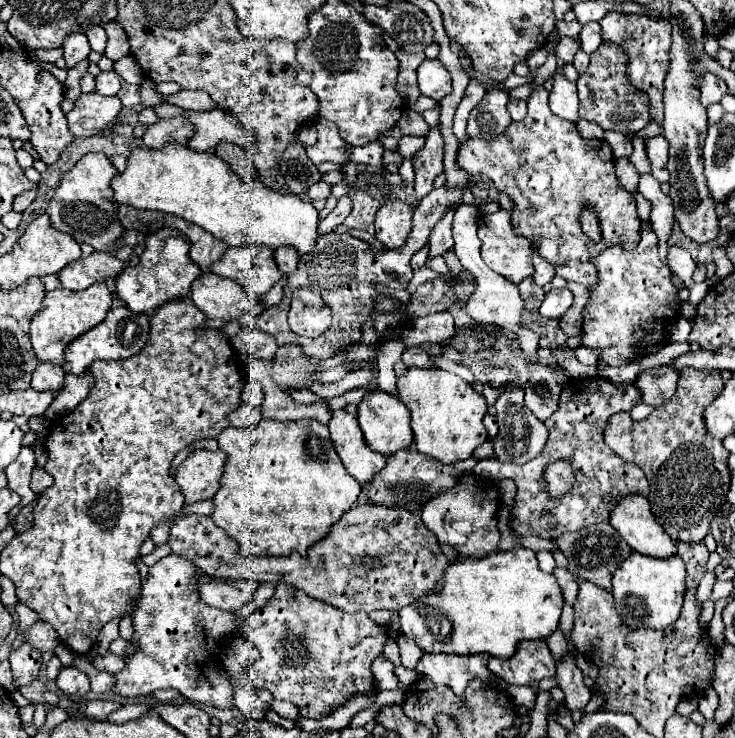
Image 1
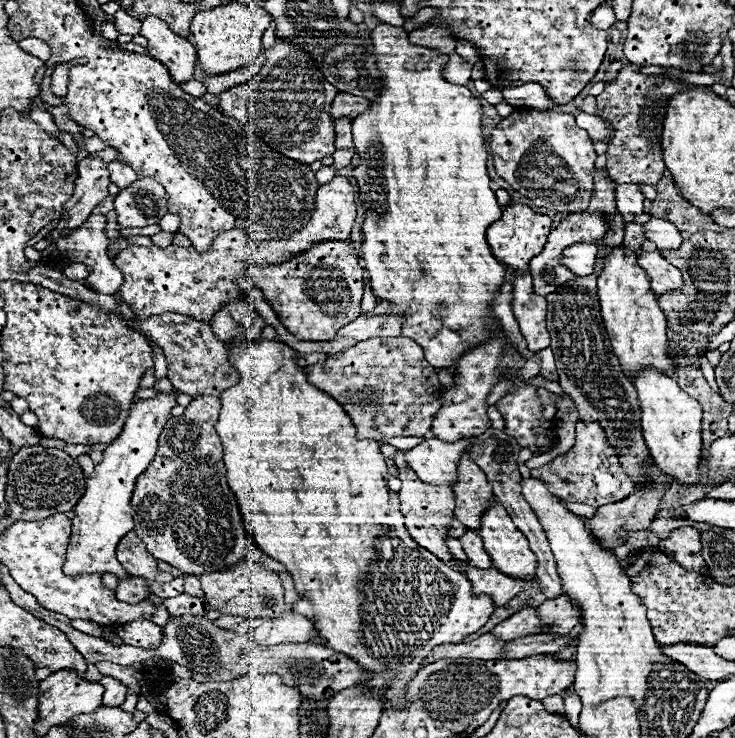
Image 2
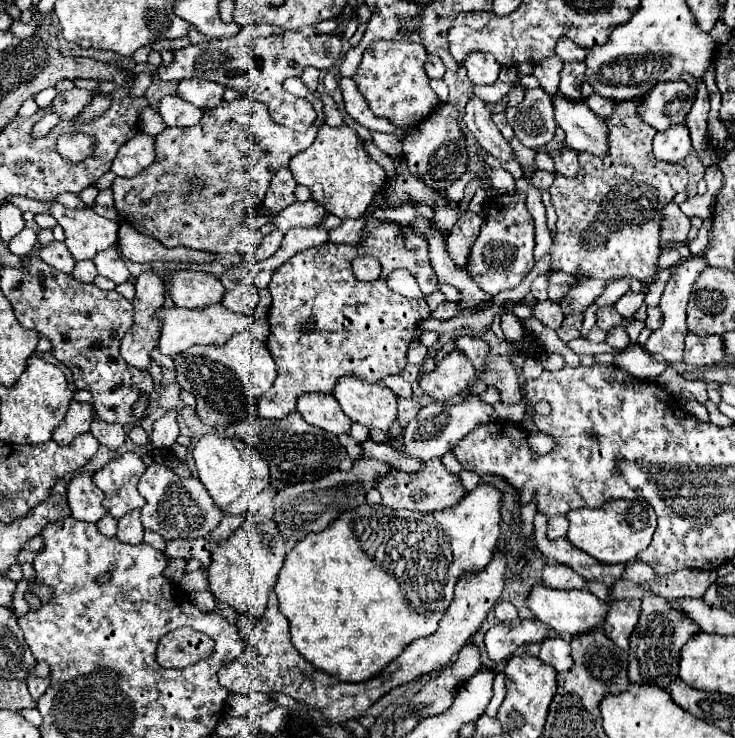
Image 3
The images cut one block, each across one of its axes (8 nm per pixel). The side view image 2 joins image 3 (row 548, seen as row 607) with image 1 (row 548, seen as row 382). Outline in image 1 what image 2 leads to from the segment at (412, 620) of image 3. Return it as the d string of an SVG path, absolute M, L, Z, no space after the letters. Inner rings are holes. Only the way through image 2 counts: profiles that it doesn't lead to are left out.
M260 420L256 428L228 426L216 440L218 448L224 450L228 458L220 478L220 490L214 496L214 512L210 518L216 526L226 530L226 534L238 544L240 554L246 558L288 556L292 550L306 554L310 546L328 536L330 528L356 502L362 490L360 484L348 476L332 446L328 428L316 420Z

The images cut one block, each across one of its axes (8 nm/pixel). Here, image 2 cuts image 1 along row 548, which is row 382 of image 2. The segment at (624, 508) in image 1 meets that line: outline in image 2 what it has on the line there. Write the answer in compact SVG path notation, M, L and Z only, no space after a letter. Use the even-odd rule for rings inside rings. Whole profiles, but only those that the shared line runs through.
M644 370L630 378L636 386L642 404L642 434L654 456L656 466L680 482L684 488L698 486L702 482L700 460L702 460L702 406L688 396L674 378L658 372Z

